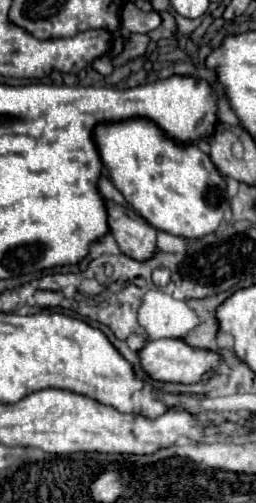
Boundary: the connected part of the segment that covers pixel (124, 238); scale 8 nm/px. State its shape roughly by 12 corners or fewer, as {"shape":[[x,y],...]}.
{"shape":[[107,200],[121,252],[149,260],[157,230],[137,212]]}

